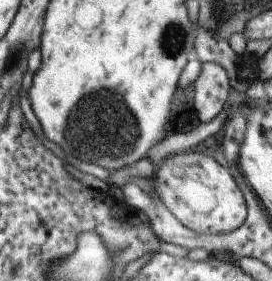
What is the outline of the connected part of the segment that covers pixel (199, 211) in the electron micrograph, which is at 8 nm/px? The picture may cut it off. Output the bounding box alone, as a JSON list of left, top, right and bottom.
[154,148,247,236]

